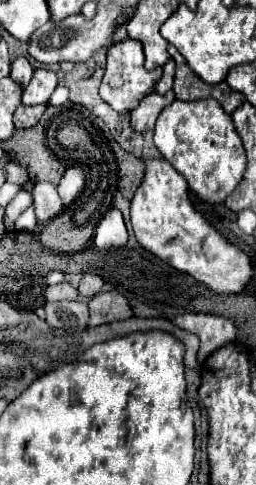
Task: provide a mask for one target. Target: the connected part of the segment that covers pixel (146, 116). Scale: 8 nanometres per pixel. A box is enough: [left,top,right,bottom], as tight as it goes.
[129,91,175,133]

